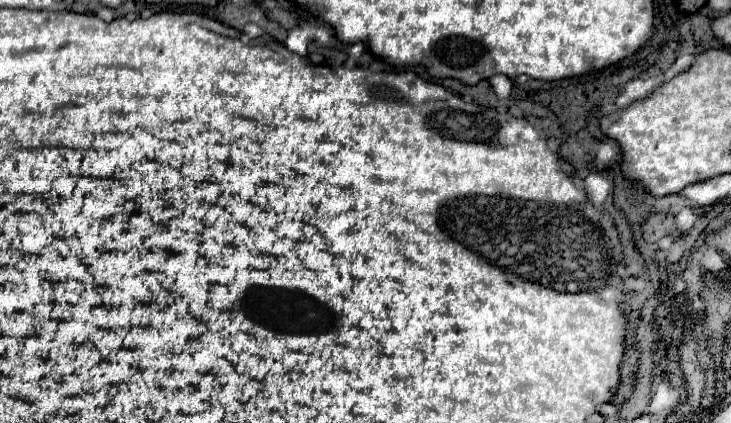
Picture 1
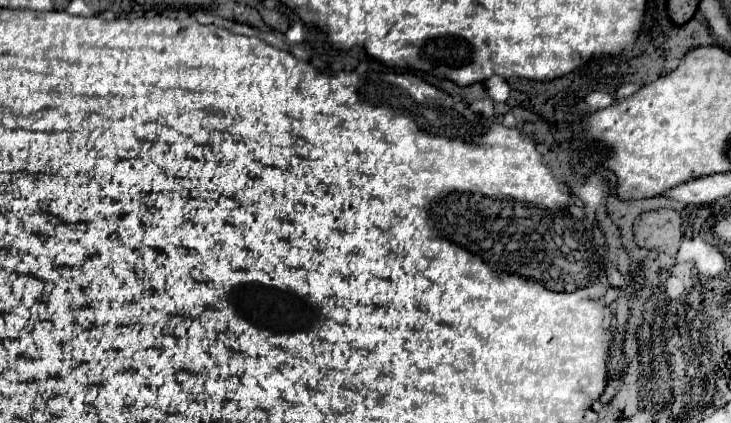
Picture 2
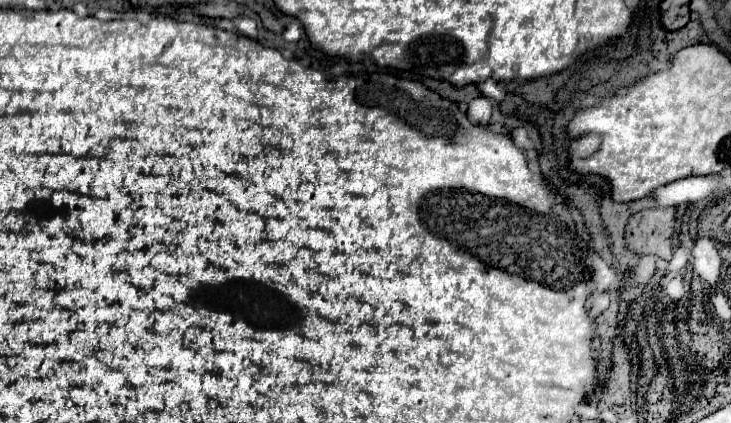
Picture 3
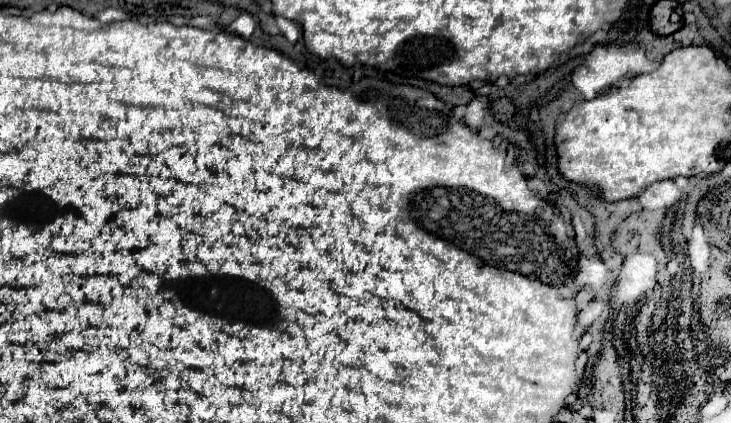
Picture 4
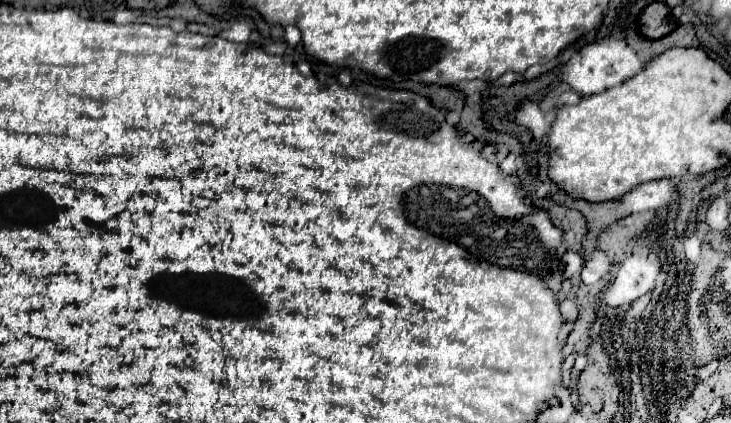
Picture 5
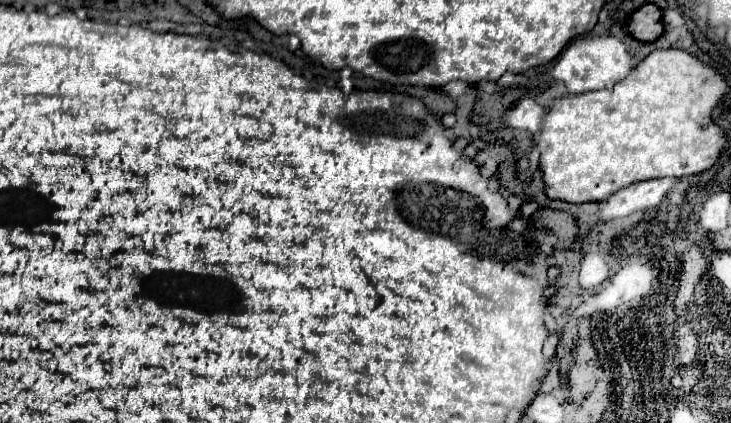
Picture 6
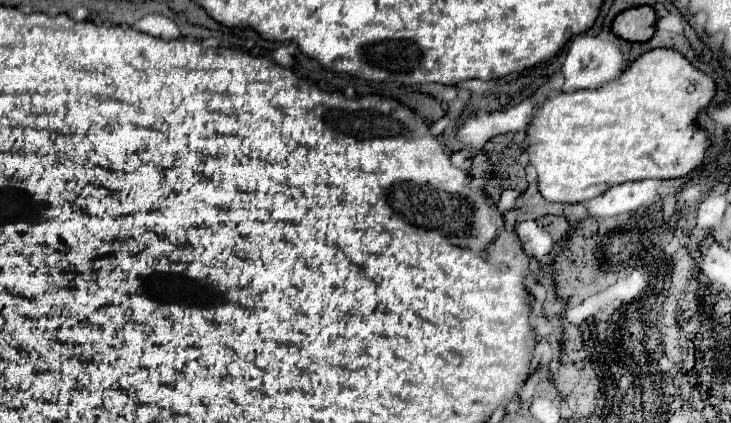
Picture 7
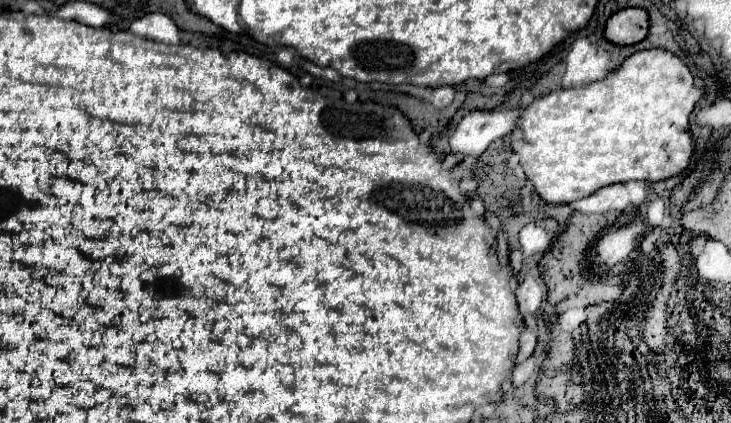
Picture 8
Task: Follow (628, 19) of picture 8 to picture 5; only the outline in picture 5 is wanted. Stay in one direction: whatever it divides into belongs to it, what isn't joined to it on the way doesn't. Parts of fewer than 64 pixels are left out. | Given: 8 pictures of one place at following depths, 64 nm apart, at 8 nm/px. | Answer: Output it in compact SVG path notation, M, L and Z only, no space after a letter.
M652 2L644 8L644 12L638 18L640 32L644 38L658 40L666 34L670 34L676 28L676 20L672 18L670 10L662 2Z

